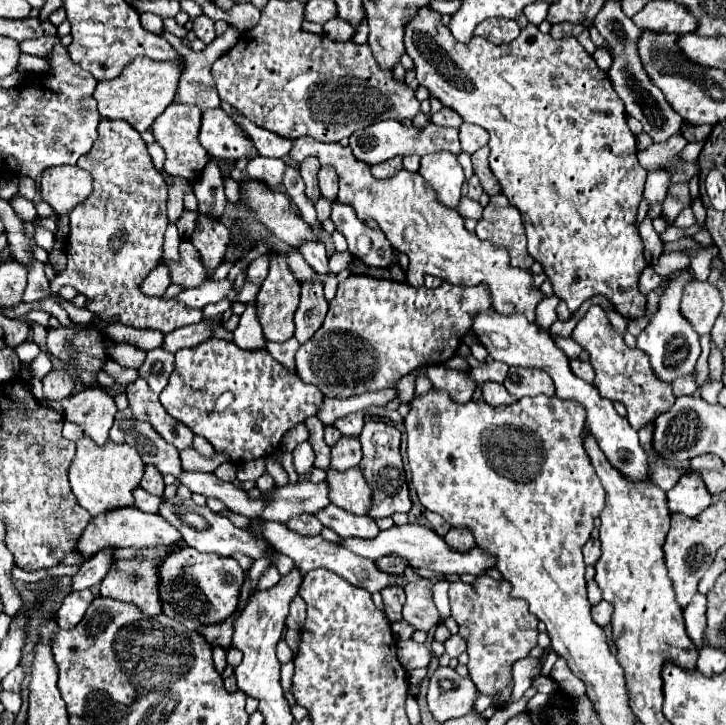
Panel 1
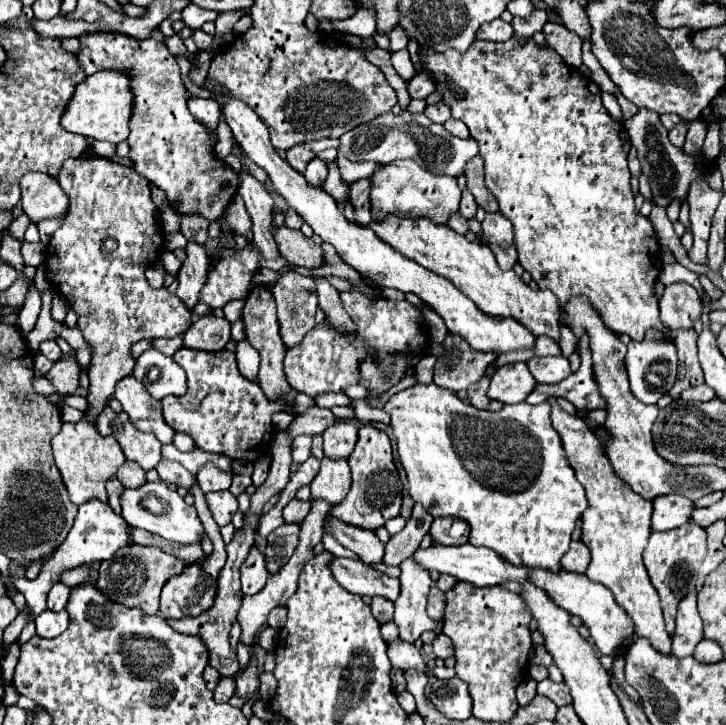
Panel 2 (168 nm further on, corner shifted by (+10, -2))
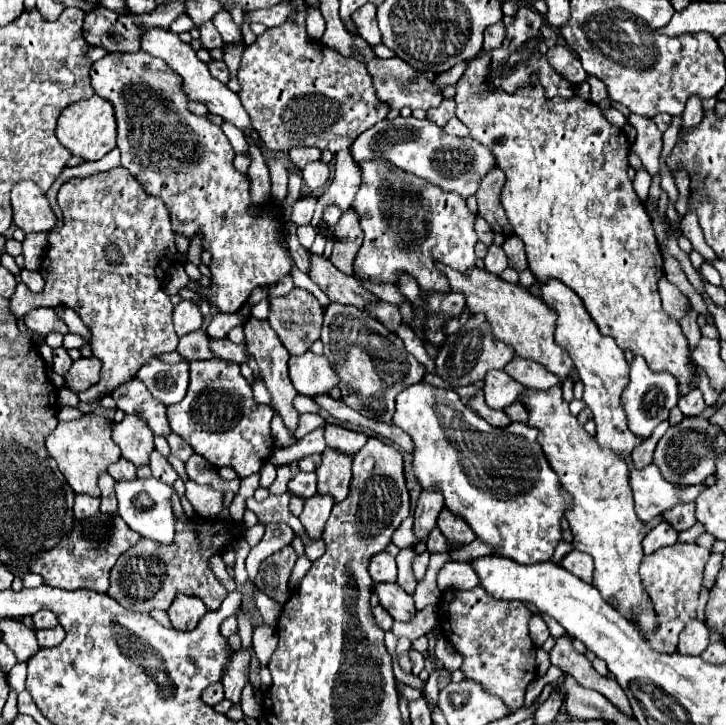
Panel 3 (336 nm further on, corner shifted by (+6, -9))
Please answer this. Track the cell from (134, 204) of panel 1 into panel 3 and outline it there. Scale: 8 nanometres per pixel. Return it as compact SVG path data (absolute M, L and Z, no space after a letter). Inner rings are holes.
M122 166L98 172L88 178L70 178L58 192L58 204L64 214L64 226L56 230L56 234L48 236L48 250L40 264L40 274L46 280L44 292L34 293L24 282L20 282L16 292L8 300L10 312L16 318L24 318L36 308L56 308L56 304L72 308L88 326L92 334L92 354L102 362L100 382L80 392L80 400L98 400L104 394L116 390L120 384L134 380L140 366L146 364L152 356L174 352L178 346L180 338L176 336L172 324L174 306L170 302L170 296L162 288L164 272L176 256L174 232L164 202L156 196L150 196Z

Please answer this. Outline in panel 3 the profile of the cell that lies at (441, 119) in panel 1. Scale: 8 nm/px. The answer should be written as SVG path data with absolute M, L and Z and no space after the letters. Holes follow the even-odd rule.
M442 100L442 104L438 108L428 110L428 120L438 126L446 126L446 122L452 116L454 116L454 100Z

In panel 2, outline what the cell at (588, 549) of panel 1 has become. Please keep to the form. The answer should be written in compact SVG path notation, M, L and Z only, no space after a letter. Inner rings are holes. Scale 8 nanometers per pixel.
M572 541L572 547L568 549L568 553L562 557L560 565L566 571L576 571L576 573L584 573L586 567L590 565L590 551L582 541Z

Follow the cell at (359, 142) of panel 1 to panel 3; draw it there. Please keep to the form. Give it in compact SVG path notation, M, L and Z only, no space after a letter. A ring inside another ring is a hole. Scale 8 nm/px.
M398 116L394 120L382 120L376 126L368 128L354 140L352 156L354 162L388 160L392 166L416 174L426 182L432 182L442 190L456 192L464 198L472 196L478 190L480 180L494 166L492 152L486 146L476 144L472 138L456 138L444 134L444 130L434 122L418 120L414 116L410 118Z

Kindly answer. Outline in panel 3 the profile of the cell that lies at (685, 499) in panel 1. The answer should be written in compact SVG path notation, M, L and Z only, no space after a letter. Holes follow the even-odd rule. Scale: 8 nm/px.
M660 520L658 526L654 526L654 530L650 530L642 542L644 552L652 554L654 550L658 550L660 546L670 546L672 542L678 540L678 532L672 528L672 524L668 520Z

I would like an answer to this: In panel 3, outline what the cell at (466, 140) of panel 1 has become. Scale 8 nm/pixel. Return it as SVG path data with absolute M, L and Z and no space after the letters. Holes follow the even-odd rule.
M458 118L448 120L448 124L444 126L444 132L446 134L452 134L452 136L460 136L460 138L466 138L468 136L468 128Z

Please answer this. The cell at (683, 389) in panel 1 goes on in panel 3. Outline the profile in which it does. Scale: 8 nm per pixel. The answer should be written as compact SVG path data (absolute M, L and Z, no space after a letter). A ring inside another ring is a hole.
M664 420L664 422L660 422L658 426L656 426L656 430L652 432L652 436L646 440L646 442L642 442L636 450L634 450L634 454L632 454L632 460L634 460L634 466L636 468L644 468L644 466L648 466L650 462L652 462L652 454L654 454L654 446L656 446L656 442L660 440L660 436L668 430L668 426L670 426L670 422L668 420Z

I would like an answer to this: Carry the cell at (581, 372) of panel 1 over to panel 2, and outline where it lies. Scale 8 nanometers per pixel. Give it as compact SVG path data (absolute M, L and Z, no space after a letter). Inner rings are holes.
M558 355L558 357L532 357L530 361L526 361L526 365L528 365L532 377L536 379L536 383L558 383L572 373L568 359L564 359L562 355Z

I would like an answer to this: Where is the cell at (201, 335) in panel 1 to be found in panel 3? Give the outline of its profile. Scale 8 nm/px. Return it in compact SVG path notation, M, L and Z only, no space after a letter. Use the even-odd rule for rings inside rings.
M210 338L210 350L212 350L214 356L224 358L224 360L238 362L238 364L246 362L246 354L244 354L244 350L242 350L240 346L236 346L234 342L230 342L228 338L220 338L220 340Z

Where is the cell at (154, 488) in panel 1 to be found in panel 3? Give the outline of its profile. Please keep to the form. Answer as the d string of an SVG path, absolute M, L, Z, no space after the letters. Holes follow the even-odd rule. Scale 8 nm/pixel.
M124 460L118 462L118 464L112 464L108 468L108 474L114 478L114 480L134 480L136 478L136 466L132 466L132 462Z

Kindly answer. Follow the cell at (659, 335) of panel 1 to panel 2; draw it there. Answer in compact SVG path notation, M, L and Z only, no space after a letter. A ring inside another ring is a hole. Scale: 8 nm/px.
M650 331L644 341L630 343L628 353L626 353L626 369L628 369L628 381L632 387L632 395L646 403L646 405L656 405L662 395L670 391L670 387L676 381L676 347L672 341L668 341L664 335Z

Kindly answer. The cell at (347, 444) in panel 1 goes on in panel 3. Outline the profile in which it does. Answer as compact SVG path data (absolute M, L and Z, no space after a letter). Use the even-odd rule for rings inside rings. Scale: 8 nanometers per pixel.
M330 424L324 430L324 438L328 448L348 456L354 456L368 440L368 436L362 432L354 432L354 430L346 430L340 426L330 426Z

